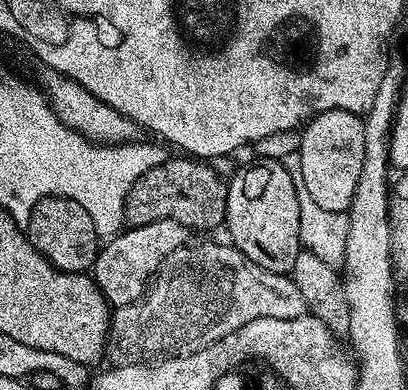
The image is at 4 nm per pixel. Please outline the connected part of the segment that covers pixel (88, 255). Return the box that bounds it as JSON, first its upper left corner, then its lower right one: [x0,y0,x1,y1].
[28,195,100,273]

